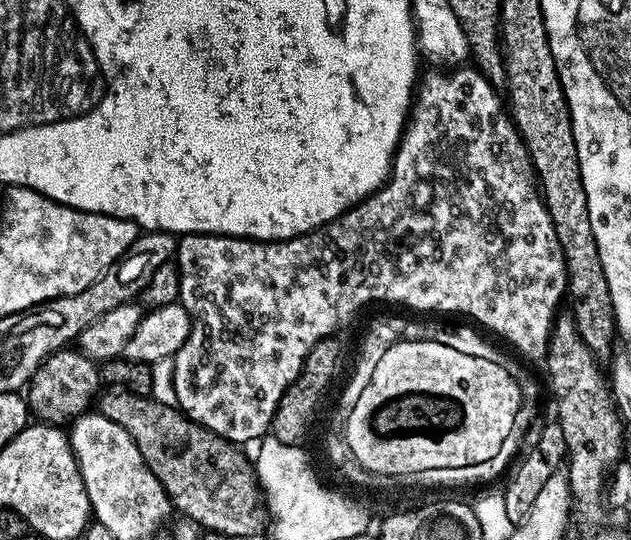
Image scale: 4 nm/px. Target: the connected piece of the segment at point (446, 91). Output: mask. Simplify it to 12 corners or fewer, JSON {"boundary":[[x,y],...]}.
{"boundary":[[432,69],[388,181],[186,234],[175,401],[263,439],[367,302],[547,359],[564,253],[497,87]]}

